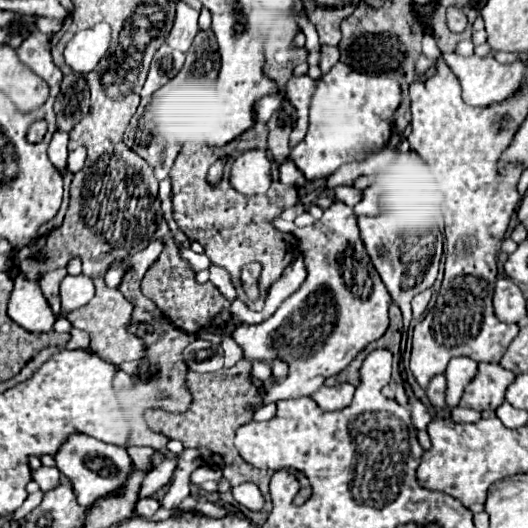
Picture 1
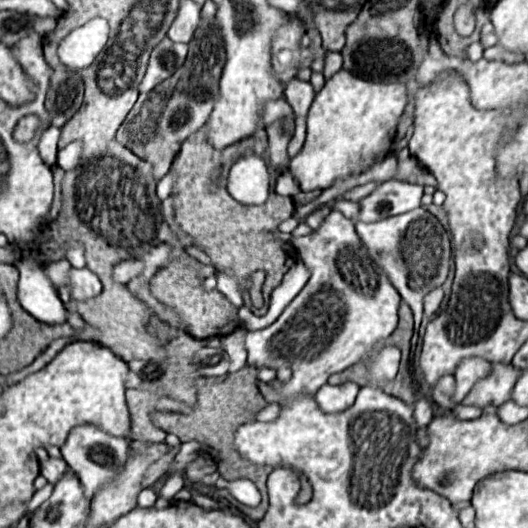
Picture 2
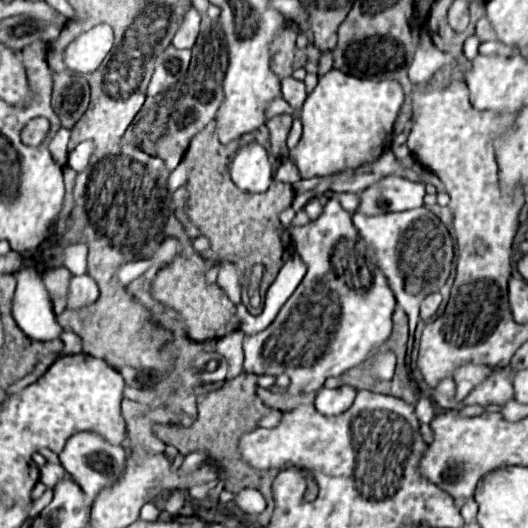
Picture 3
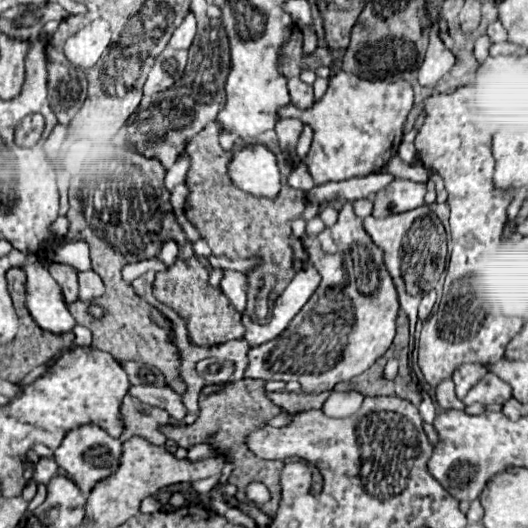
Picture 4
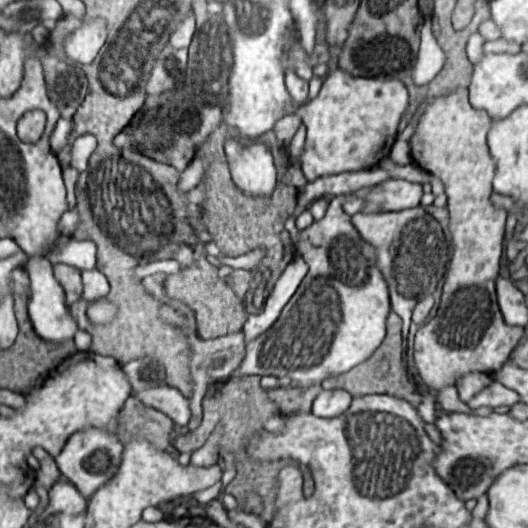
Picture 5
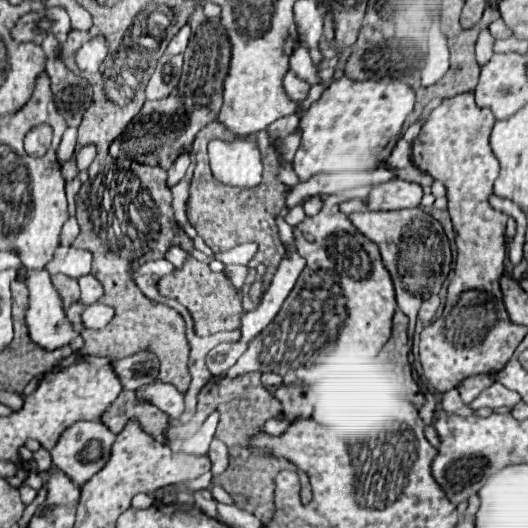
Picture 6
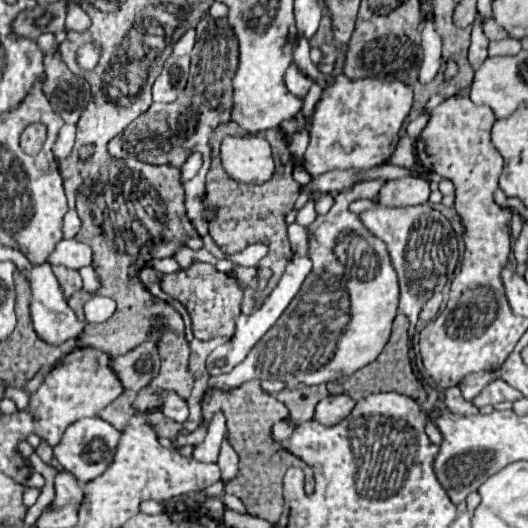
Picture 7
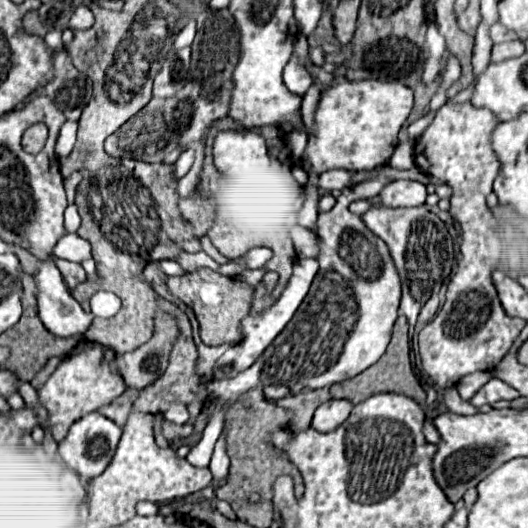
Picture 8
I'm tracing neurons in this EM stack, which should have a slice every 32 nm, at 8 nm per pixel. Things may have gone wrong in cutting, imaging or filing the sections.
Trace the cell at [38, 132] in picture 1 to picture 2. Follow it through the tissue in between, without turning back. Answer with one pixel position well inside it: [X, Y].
[25, 131]

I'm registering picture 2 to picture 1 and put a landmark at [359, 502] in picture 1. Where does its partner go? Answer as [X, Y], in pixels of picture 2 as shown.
[356, 505]

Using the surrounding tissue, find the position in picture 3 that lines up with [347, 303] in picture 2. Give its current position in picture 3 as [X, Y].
[340, 305]

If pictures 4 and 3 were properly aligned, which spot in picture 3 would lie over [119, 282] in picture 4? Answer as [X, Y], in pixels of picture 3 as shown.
[117, 284]

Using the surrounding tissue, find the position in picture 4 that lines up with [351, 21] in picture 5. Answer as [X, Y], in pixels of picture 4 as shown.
[355, 24]

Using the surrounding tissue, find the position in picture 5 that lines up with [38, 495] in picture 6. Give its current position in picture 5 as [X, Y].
[43, 503]

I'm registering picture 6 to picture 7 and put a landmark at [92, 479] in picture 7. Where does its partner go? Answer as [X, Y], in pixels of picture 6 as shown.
[87, 477]

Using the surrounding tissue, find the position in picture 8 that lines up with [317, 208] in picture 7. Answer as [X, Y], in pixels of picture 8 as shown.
[318, 208]

